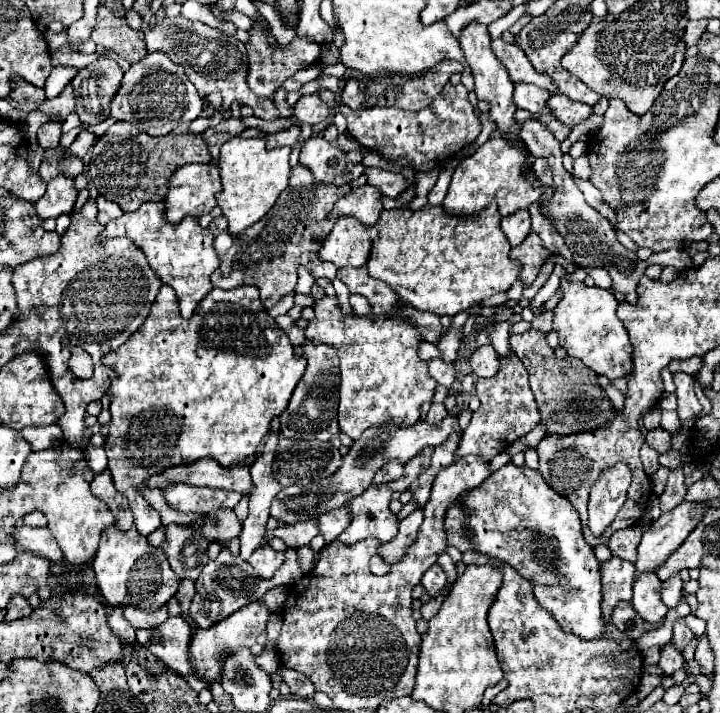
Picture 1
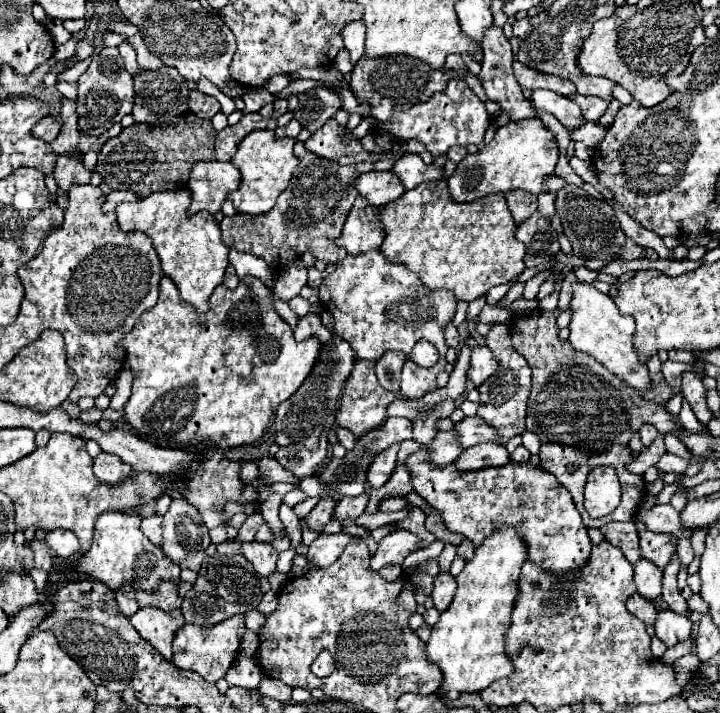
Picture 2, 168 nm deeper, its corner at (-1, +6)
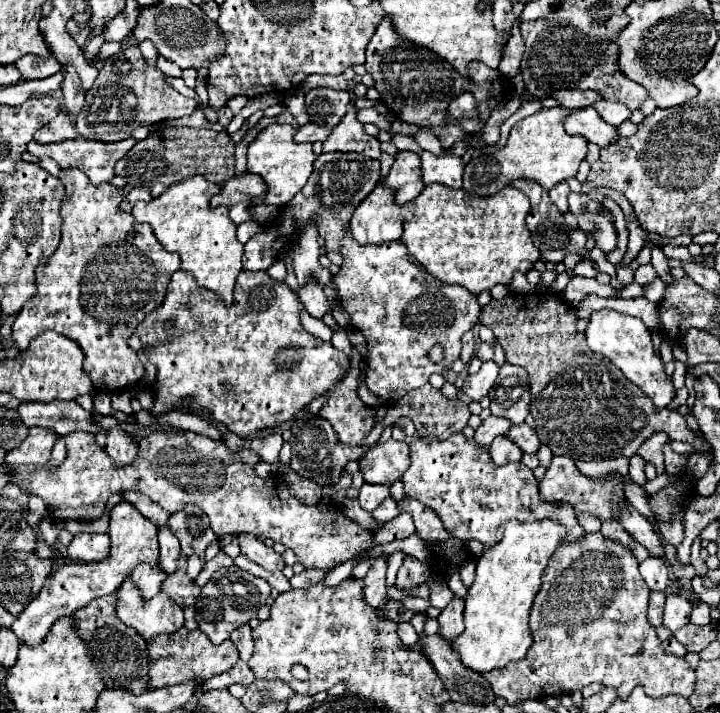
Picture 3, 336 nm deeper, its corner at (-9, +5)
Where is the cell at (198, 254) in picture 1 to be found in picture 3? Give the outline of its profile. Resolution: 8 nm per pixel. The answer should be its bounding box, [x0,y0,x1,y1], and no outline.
[133,176,243,306]

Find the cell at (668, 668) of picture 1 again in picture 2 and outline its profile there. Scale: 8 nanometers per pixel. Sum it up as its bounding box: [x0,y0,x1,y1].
[655,609,693,647]

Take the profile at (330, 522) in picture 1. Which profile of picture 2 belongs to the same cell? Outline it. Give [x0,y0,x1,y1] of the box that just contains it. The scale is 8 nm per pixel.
[335,489,378,557]

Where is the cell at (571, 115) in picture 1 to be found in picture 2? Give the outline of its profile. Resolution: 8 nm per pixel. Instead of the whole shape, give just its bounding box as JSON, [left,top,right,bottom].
[569,93,609,123]

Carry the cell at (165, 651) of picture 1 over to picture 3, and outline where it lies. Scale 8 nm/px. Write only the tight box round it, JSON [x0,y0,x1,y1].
[117,578,183,640]

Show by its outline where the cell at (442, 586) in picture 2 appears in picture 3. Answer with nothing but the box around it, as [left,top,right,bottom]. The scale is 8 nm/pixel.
[439,596,463,642]

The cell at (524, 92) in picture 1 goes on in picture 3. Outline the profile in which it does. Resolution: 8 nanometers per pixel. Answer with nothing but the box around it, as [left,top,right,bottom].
[563,106,617,148]

